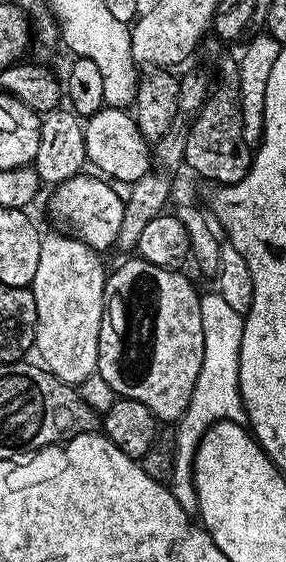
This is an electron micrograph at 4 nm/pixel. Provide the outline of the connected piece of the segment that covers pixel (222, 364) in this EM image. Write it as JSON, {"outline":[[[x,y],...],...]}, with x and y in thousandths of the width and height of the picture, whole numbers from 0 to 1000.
{"outline":[[[734,520],[710,521],[699,528],[699,569],[713,577],[713,648],[699,648],[699,669],[685,669],[685,690],[671,690],[657,726],[615,751],[622,767],[608,772],[608,845],[587,852],[591,868],[615,883],[629,904],[657,911],[689,909],[692,904],[692,884],[678,867],[678,813],[713,769],[755,751],[860,751],[860,728],[839,705],[839,605],[853,598],[857,564],[825,555],[825,548],[808,548],[783,536],[783,527]]]}

